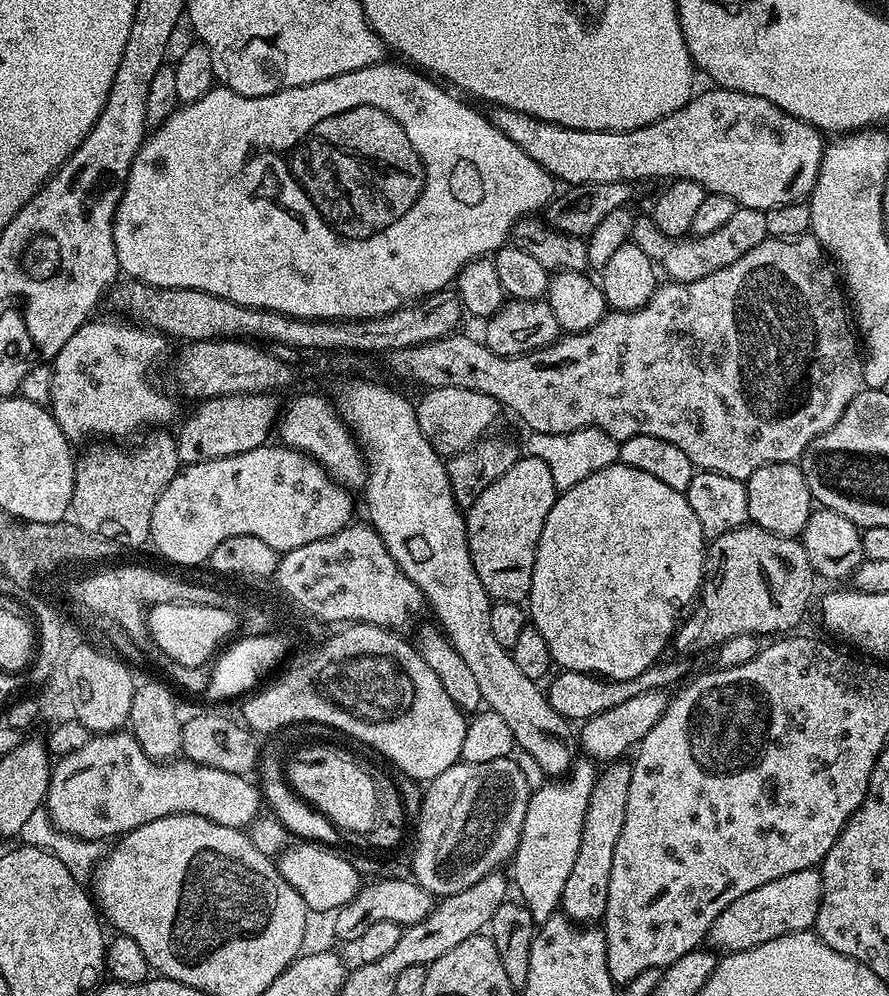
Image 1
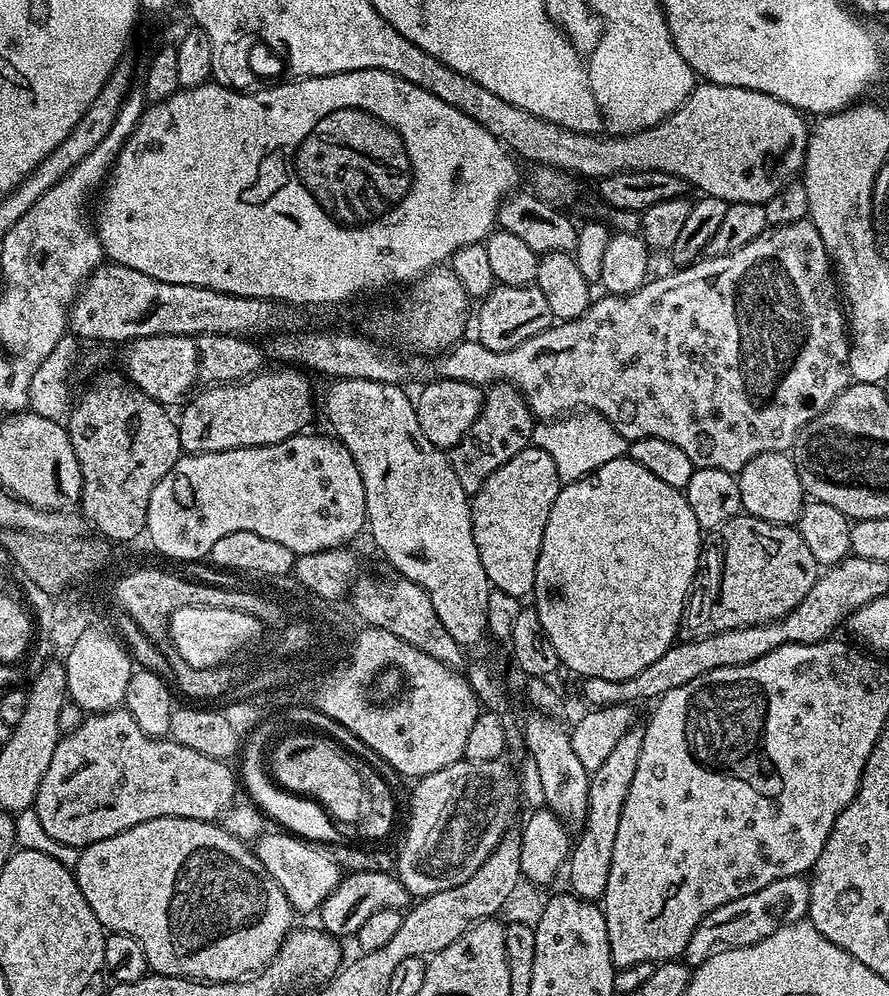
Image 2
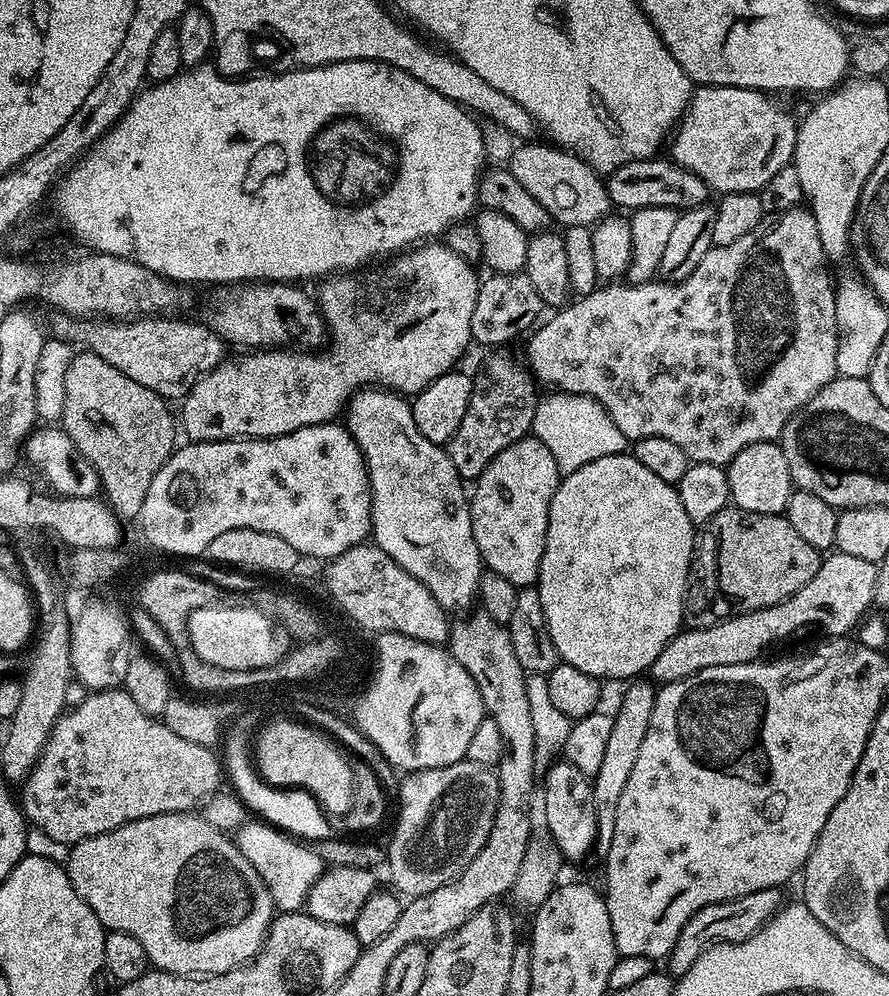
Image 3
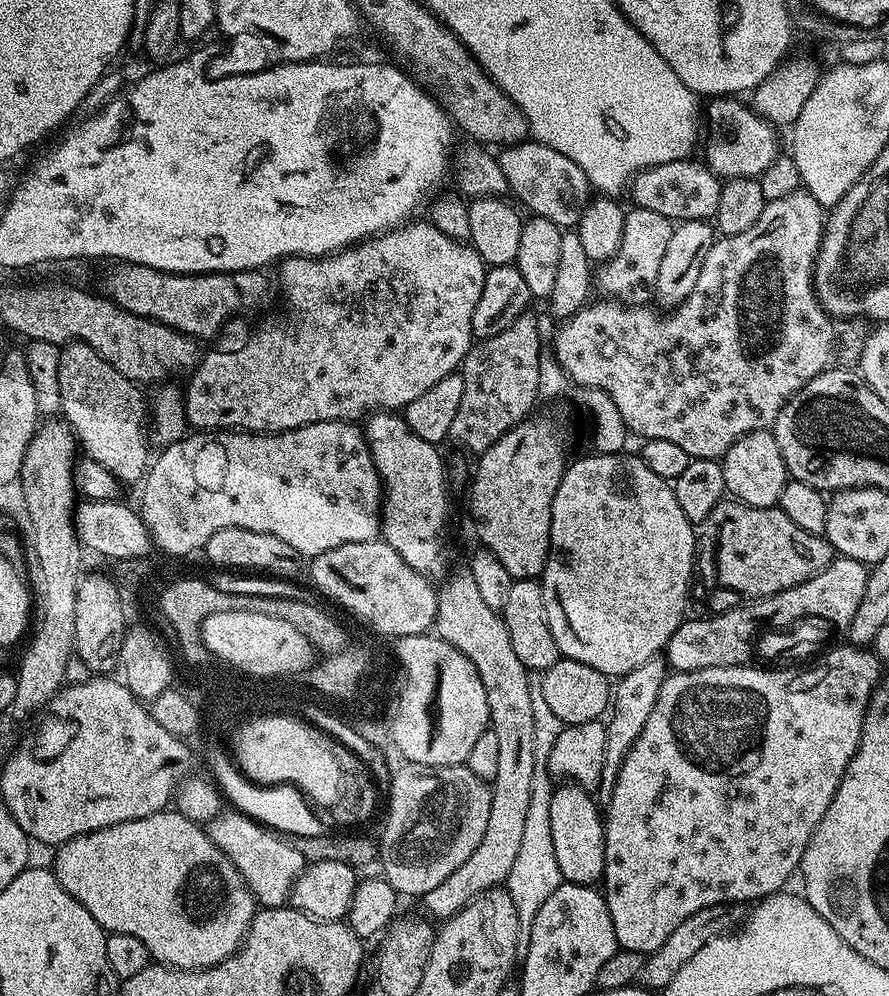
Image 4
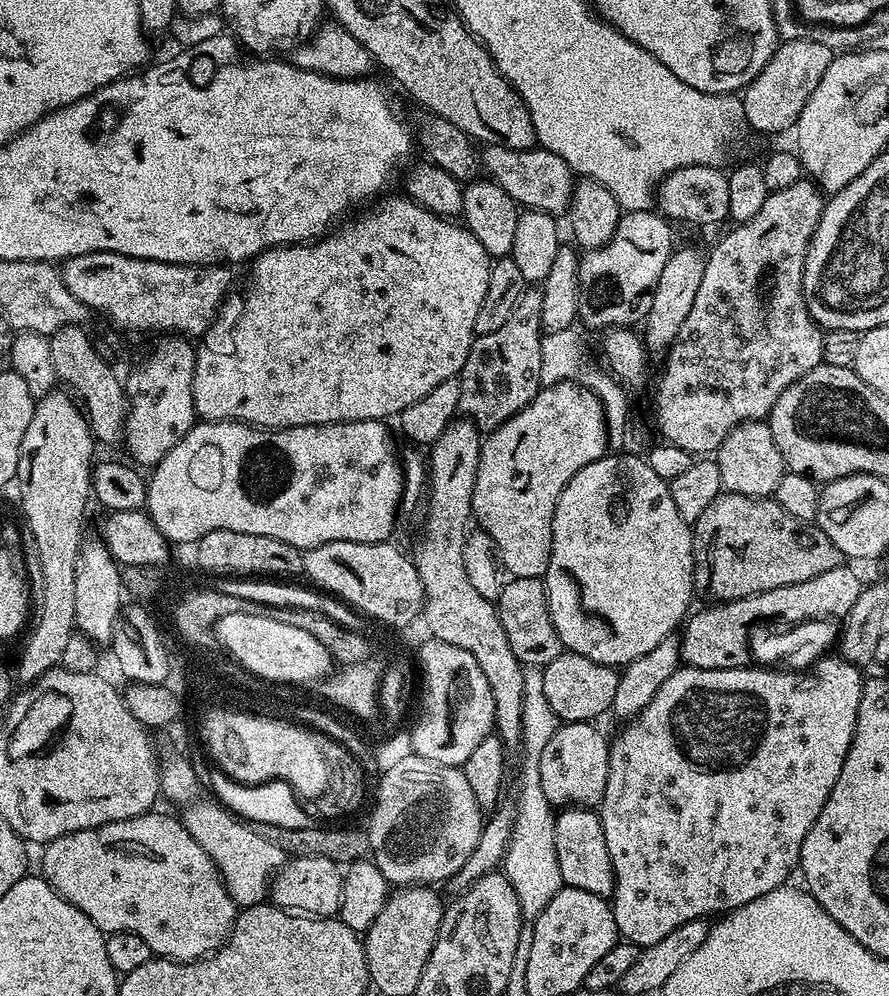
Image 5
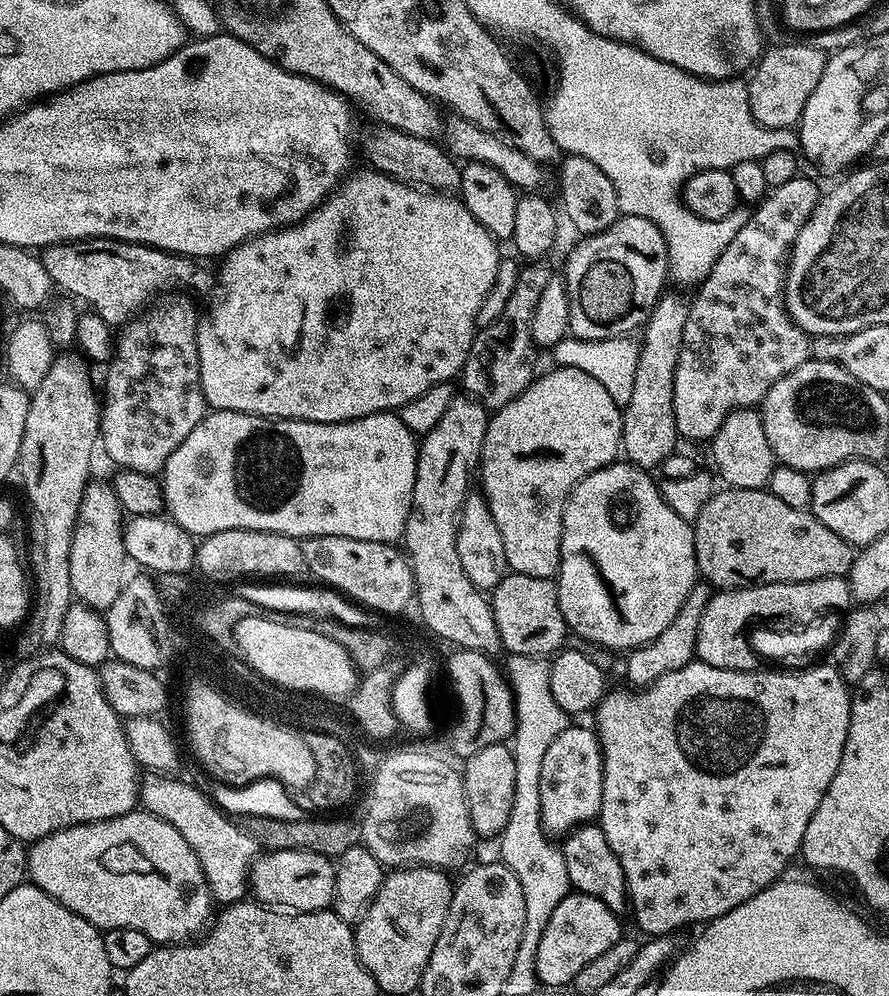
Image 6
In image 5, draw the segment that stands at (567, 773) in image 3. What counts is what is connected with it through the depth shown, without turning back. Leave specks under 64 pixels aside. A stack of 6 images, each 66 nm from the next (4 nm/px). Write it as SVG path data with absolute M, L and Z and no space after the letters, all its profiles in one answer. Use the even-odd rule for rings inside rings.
M568 806L557 811L554 822L554 846L558 850L558 870L562 870L562 878L567 887L590 890L590 894L598 894L605 898L615 893L614 866L610 862L610 850L606 850L606 834L602 830L599 811L588 806Z

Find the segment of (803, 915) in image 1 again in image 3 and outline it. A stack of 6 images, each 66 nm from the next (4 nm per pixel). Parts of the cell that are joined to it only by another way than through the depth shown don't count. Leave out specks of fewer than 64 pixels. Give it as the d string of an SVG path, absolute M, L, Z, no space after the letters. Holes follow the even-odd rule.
M780 888L754 890L754 894L746 894L737 900L718 902L698 910L689 918L686 926L682 926L678 942L672 948L672 955L667 957L667 971L673 977L682 977L686 974L686 970L690 970L690 966L694 966L694 962L698 962L698 958L707 948L712 948L716 944L746 942L746 938L758 934L758 930L762 930L762 926L770 923L780 911L782 907L780 894L782 894Z

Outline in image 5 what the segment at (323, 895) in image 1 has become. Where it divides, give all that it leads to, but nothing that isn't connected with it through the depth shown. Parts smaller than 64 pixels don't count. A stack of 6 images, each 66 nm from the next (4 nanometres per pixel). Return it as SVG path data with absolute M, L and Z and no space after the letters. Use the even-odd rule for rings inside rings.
M190 803L183 809L182 819L190 838L194 838L194 842L198 842L206 854L210 854L235 904L245 909L265 903L270 896L273 876L286 863L286 853L277 844L258 834L251 823L233 815L219 803L200 803Z

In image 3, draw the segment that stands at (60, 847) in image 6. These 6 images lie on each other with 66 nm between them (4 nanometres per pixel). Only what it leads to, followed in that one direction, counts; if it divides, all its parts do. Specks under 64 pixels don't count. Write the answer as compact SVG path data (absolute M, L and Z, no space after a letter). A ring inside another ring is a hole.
M195 811L154 814L150 818L142 818L118 826L106 834L79 840L77 844L71 845L66 871L74 890L78 890L78 894L86 902L86 906L90 906L90 910L94 910L94 914L104 923L108 932L121 932L130 934L130 938L138 938L138 942L142 942L142 946L146 946L149 965L162 972L173 972L176 976L191 976L193 978L217 976L223 972L234 970L241 964L248 963L260 953L260 948L268 936L268 927L272 925L274 919L272 895L262 882L258 872L250 866L250 862L246 862L246 858L242 858L242 852L238 850L233 839L215 829L214 826L210 826Z

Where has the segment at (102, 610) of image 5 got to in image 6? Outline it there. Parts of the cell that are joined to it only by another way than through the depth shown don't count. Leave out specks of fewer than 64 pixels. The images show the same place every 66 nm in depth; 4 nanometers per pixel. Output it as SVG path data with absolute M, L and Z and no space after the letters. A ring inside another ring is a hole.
M89 482L84 487L82 502L78 506L78 518L70 542L70 586L72 595L87 608L106 610L114 598L118 598L125 583L124 526L118 498L112 493L111 483Z

